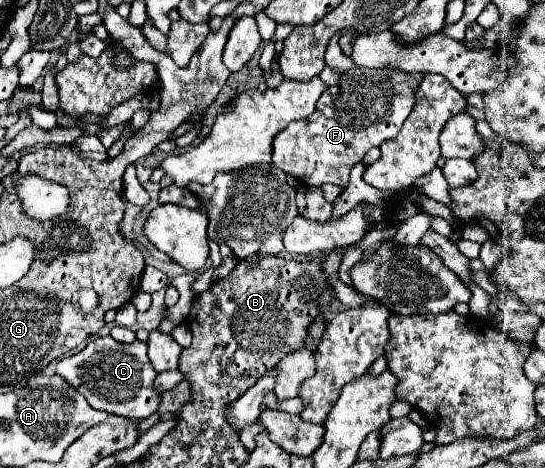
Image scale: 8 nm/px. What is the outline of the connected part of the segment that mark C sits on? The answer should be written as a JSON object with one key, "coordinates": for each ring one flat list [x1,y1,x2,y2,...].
{"coordinates":[[111,336,95,338,79,354,61,358,57,364,57,374,79,394,83,394,95,410,145,420,157,410,161,402,161,396,153,390,153,378,157,372,147,358,147,344,139,340,121,344]]}

